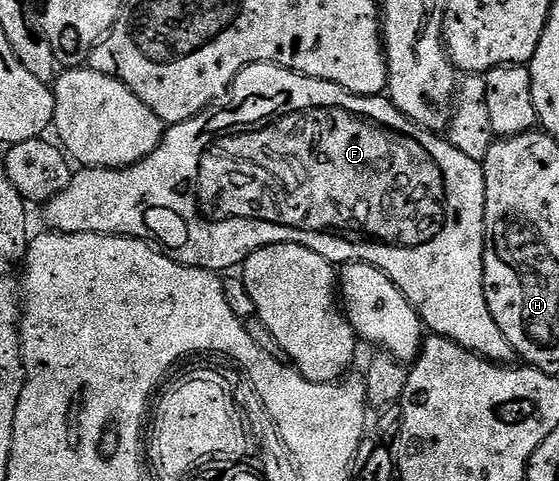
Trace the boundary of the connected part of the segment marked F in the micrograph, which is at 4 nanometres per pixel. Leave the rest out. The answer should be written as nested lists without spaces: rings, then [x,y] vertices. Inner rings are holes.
[[[250,64],[243,71],[238,73],[234,83],[231,84],[229,92],[226,93],[224,99],[217,106],[211,106],[200,115],[194,116],[191,120],[185,120],[179,124],[169,125],[165,129],[162,136],[160,146],[156,146],[156,150],[152,150],[152,154],[148,154],[140,162],[129,164],[127,168],[91,168],[83,167],[81,170],[75,171],[74,177],[68,182],[68,186],[64,186],[64,190],[60,190],[60,194],[56,194],[56,198],[52,198],[45,206],[46,220],[51,229],[56,232],[67,232],[68,234],[80,234],[81,232],[99,232],[105,236],[135,236],[138,240],[153,242],[155,245],[161,246],[166,255],[170,256],[178,264],[186,264],[189,268],[206,268],[210,272],[219,274],[225,273],[227,270],[237,269],[246,263],[252,253],[261,248],[267,248],[273,244],[299,244],[308,250],[312,250],[316,254],[320,254],[320,258],[324,258],[327,262],[335,266],[345,266],[347,264],[371,264],[388,277],[393,284],[406,295],[407,300],[418,310],[418,316],[421,318],[423,325],[433,335],[443,336],[452,342],[456,342],[460,346],[464,346],[470,352],[474,352],[477,356],[482,356],[485,360],[492,360],[496,364],[513,365],[516,360],[516,353],[512,342],[508,342],[508,338],[504,338],[504,330],[500,330],[500,326],[496,326],[496,318],[492,318],[492,310],[488,310],[488,302],[484,294],[484,266],[486,265],[486,245],[488,237],[486,234],[486,179],[482,173],[482,164],[479,161],[468,158],[468,154],[460,154],[460,150],[456,150],[456,146],[452,146],[449,139],[443,138],[439,133],[430,131],[429,128],[421,128],[419,124],[415,124],[413,120],[402,113],[402,111],[394,105],[393,100],[385,95],[380,96],[354,96],[350,92],[346,92],[340,86],[336,86],[327,80],[317,80],[311,76],[302,76],[299,72],[293,72],[291,68],[282,68],[278,64]]]

